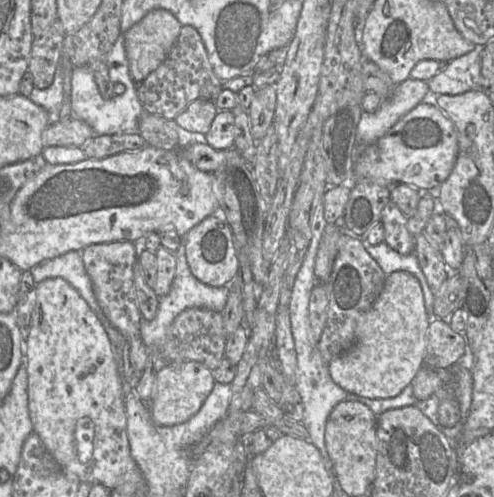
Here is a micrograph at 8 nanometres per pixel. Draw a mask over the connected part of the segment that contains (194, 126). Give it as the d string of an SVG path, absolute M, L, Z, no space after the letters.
M197 99L189 103L174 121L183 130L206 135L218 111L214 101Z

